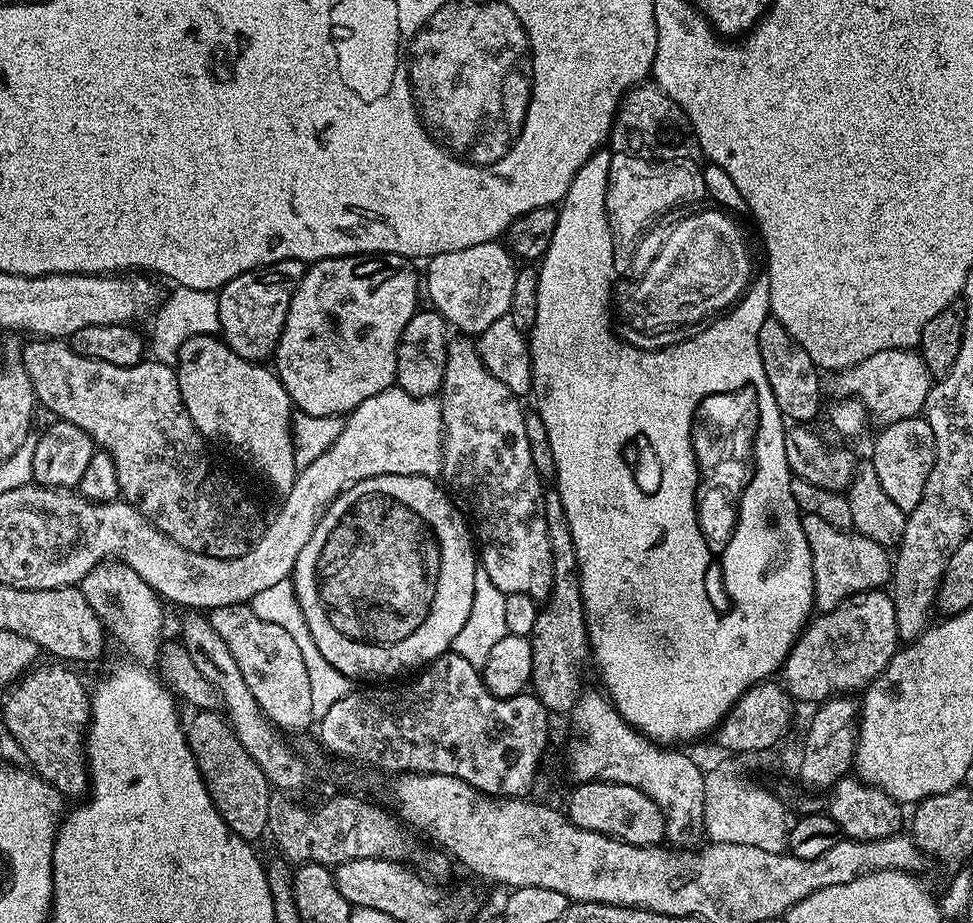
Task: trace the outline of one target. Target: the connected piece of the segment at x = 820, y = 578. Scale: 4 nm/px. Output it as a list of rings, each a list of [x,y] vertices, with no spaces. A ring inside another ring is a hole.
[[[805,515],[803,522],[816,583],[814,604],[820,612],[834,610],[855,593],[883,589],[891,581],[894,560],[885,545],[866,538],[861,532],[830,526],[822,518]]]

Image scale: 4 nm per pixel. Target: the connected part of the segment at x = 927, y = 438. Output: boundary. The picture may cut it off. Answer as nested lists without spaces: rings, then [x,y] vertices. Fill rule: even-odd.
[[[923,415],[902,418],[893,424],[885,424],[879,429],[876,441],[872,444],[870,463],[874,466],[874,474],[878,474],[878,482],[882,490],[905,514],[914,510],[918,502],[922,502],[922,490],[926,490],[926,478],[930,478],[930,470],[934,470],[936,443],[934,430],[930,430],[927,419]]]

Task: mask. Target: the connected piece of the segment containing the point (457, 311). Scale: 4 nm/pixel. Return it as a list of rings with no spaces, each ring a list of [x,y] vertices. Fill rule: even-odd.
[[[493,242],[466,246],[466,250],[450,250],[446,254],[431,257],[427,264],[431,307],[457,333],[469,338],[479,337],[486,326],[490,326],[490,322],[498,322],[498,318],[511,313],[518,264],[503,243]]]

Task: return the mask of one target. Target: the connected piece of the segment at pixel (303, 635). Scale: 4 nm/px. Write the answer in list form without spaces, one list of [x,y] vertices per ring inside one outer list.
[[[291,579],[277,582],[275,586],[254,594],[250,603],[254,614],[258,614],[258,618],[266,618],[266,622],[274,622],[274,626],[282,626],[282,630],[286,630],[286,634],[290,634],[290,638],[294,638],[295,644],[298,645],[298,651],[306,662],[306,675],[310,677],[310,702],[313,717],[324,716],[330,710],[330,706],[334,706],[336,702],[348,696],[349,677],[343,676],[337,668],[330,666],[330,662],[326,662],[326,658],[322,658],[322,650],[318,650],[314,642],[314,634],[310,634],[310,626],[306,626],[306,618],[298,606],[298,598]]]

